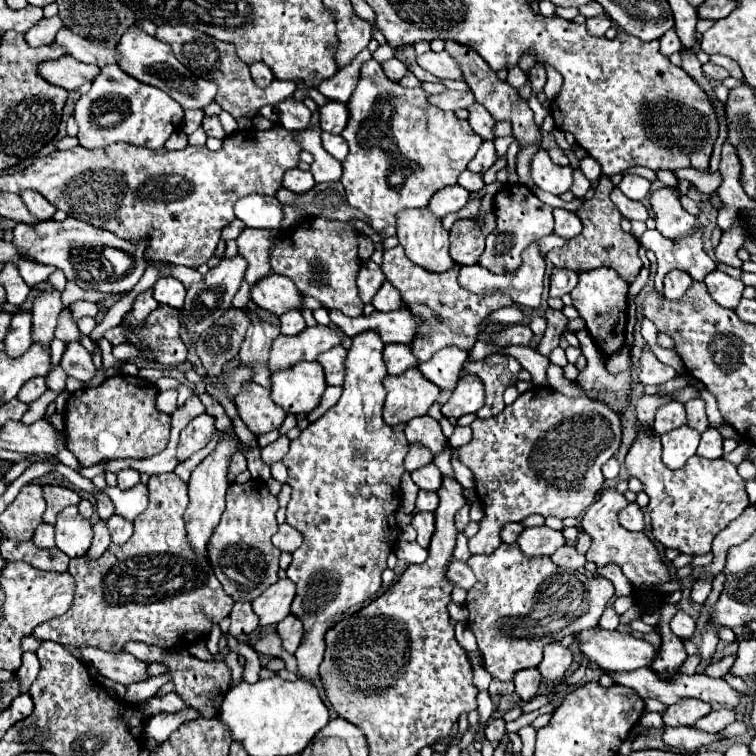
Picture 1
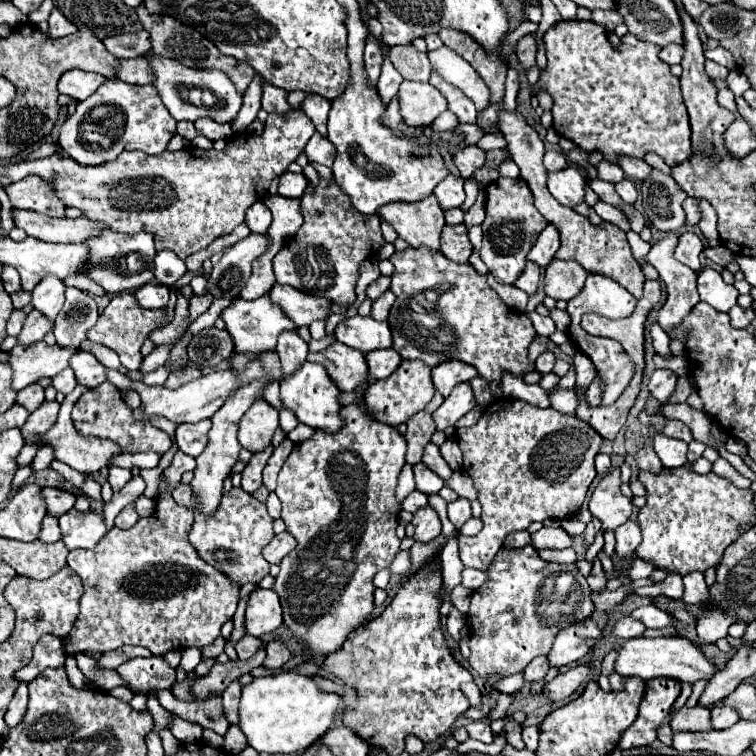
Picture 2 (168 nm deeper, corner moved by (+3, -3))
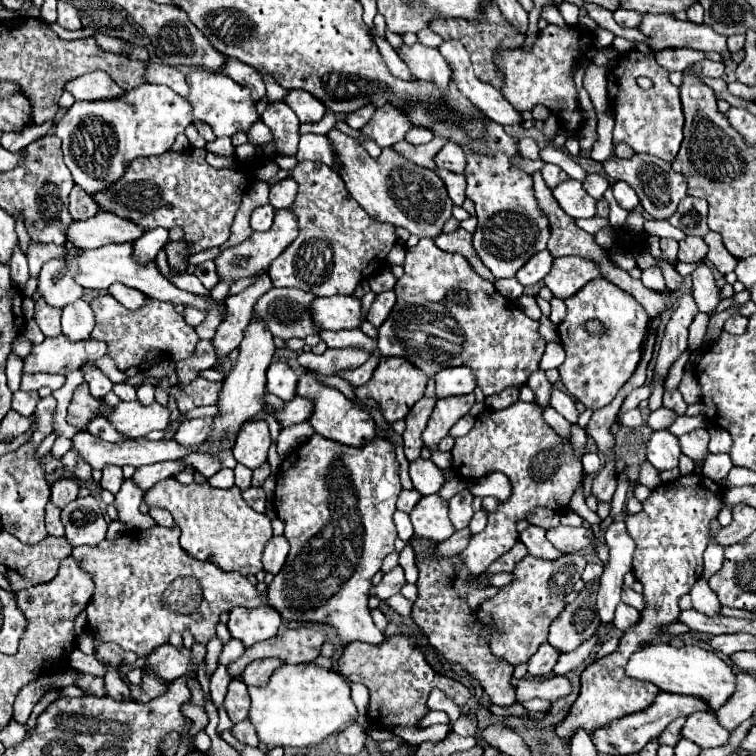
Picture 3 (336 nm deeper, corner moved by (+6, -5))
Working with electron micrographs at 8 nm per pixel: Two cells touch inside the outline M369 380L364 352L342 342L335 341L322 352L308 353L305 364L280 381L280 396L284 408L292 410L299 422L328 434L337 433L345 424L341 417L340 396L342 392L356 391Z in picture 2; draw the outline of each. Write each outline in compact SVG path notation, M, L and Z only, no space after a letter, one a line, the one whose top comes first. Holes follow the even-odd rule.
M335 341L322 352L308 353L306 361L324 366L342 392L356 391L369 380L364 352Z
M309 361L302 364L286 380L280 381L280 396L284 408L292 410L299 422L328 434L339 432L345 424L341 417L341 409L344 408L340 404L341 393L324 366Z

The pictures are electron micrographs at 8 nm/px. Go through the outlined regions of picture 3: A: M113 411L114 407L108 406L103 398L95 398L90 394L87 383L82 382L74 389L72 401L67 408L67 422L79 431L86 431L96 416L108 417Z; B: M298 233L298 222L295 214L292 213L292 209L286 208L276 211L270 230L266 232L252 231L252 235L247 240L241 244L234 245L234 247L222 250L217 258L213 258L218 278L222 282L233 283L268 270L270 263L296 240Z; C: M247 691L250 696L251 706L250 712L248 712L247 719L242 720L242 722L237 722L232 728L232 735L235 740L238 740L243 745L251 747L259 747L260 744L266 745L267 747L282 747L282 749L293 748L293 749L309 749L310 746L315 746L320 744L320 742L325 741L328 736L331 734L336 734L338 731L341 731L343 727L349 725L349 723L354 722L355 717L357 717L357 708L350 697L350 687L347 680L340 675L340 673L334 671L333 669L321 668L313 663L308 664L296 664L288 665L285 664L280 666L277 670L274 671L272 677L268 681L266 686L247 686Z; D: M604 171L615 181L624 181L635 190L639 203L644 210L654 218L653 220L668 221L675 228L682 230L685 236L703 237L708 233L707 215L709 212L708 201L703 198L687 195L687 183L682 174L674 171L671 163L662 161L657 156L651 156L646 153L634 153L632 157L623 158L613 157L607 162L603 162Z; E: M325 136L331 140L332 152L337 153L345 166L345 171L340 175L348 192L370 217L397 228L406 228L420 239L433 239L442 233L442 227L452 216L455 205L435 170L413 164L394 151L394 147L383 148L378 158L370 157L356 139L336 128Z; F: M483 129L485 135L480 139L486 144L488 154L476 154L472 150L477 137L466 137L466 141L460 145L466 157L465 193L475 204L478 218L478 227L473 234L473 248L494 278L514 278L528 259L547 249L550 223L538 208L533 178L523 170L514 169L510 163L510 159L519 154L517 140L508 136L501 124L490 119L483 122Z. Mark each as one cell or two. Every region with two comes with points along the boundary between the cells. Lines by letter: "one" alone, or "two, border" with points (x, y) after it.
A: one
B: one
C: two, border (246, 719), (250, 722), (260, 743)
D: two, border (686, 194), (677, 204), (674, 213), (666, 220)
E: one
F: one

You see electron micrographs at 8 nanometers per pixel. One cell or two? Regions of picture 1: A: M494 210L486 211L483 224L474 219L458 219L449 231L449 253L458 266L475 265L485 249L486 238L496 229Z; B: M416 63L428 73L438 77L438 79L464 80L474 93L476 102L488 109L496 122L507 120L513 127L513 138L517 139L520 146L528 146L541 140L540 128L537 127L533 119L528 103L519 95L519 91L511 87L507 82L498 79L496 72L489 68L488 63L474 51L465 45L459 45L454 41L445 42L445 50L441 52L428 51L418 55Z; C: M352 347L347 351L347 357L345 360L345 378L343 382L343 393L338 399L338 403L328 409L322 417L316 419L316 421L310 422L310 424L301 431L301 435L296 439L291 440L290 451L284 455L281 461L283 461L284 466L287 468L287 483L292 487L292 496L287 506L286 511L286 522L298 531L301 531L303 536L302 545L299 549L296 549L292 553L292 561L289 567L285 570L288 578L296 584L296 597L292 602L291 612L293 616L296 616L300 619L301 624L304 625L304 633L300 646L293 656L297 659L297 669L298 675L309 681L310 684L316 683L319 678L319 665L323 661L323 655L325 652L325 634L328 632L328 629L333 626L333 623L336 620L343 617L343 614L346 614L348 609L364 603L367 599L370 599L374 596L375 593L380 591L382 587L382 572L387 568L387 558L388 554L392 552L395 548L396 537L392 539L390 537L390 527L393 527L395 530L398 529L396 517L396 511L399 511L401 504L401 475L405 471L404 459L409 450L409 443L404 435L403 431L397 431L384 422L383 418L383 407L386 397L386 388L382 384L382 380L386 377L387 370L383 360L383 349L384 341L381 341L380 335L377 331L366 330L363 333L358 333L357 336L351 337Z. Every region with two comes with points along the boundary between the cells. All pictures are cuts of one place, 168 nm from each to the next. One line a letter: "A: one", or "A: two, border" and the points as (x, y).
A: one
B: two, border (445, 49), (461, 70), (463, 79)
C: one

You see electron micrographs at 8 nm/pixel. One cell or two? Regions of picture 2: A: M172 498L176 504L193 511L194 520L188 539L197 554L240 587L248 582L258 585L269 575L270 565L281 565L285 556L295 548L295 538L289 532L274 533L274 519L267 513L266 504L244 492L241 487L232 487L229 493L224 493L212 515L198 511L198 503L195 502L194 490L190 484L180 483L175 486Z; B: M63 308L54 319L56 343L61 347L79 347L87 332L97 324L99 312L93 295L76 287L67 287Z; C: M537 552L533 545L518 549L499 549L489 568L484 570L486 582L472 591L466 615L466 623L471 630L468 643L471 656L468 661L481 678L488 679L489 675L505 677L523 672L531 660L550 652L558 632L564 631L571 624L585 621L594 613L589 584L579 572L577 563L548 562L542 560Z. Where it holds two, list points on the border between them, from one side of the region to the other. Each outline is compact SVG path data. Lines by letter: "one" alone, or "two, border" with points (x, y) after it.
A: two, border (276, 534), (261, 551), (269, 565)
B: one
C: one

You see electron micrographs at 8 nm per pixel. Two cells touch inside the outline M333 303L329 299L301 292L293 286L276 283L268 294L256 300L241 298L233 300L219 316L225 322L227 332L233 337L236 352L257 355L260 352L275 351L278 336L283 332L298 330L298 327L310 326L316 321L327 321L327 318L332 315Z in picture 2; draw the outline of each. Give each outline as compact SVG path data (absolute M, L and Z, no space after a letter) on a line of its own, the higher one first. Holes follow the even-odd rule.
M276 283L269 290L268 296L298 327L310 326L316 321L327 321L332 315L331 306L334 302L301 292L293 286Z
M268 294L256 298L256 300L242 300L237 298L229 306L226 306L219 316L222 318L227 332L233 337L234 349L242 354L260 354L260 352L275 351L278 336L286 331L298 330L298 326L293 323L281 307L270 300Z

